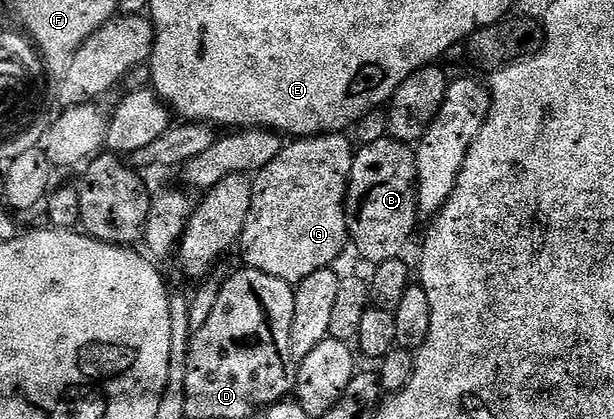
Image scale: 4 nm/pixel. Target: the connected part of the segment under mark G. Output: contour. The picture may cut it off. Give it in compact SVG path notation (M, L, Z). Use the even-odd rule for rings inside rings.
M325 133L323 137L304 137L293 140L291 143L285 144L281 148L278 156L270 162L259 173L255 174L253 184L253 202L250 203L249 217L246 219L246 227L242 231L238 242L238 253L244 256L243 264L250 269L258 271L266 271L266 275L274 275L278 279L287 281L289 285L295 287L299 285L302 279L306 279L310 275L314 275L314 271L319 269L327 269L335 266L336 260L340 257L344 245L349 244L348 236L348 220L346 219L346 211L344 210L344 200L348 197L348 180L350 179L350 171L352 170L352 159L354 156L354 145L351 140L347 141L344 133Z

